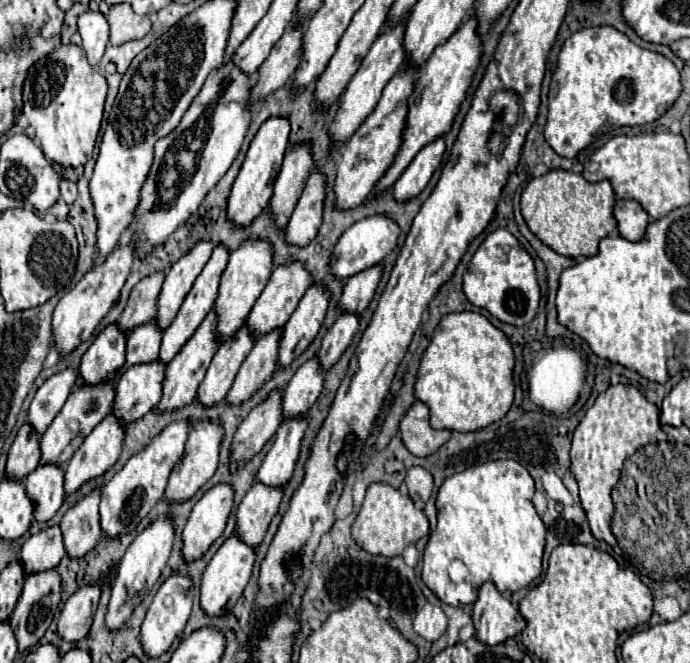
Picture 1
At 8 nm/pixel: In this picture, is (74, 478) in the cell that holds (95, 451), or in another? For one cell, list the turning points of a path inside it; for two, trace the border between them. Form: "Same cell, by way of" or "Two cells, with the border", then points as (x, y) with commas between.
Same cell, by way of (87, 465)

